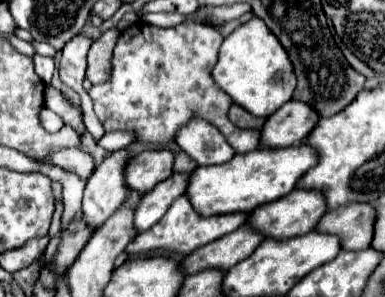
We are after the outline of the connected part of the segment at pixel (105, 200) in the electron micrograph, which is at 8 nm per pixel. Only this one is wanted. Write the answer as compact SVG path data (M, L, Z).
M116 150L110 152L104 162L94 170L94 176L86 182L84 198L82 198L82 212L84 220L90 222L94 230L102 226L102 220L106 220L128 196L128 186L124 180L124 170L130 162L128 150Z

